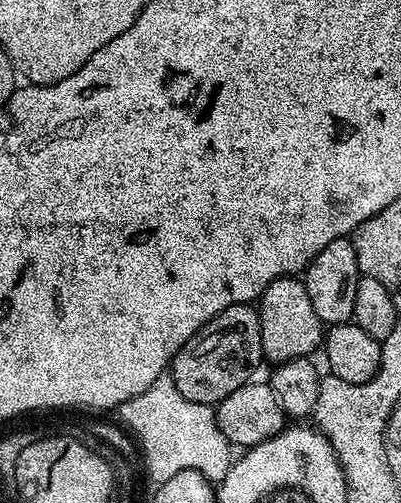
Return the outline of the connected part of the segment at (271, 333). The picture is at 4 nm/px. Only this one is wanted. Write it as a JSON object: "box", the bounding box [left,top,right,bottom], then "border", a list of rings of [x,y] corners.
{"box":[257,276,324,366],"border":[[[285,276],[272,282],[263,290],[257,301],[260,330],[262,331],[262,354],[271,365],[277,366],[301,356],[309,357],[310,352],[319,351],[324,340],[322,319],[312,310],[312,301],[301,279]]]}

